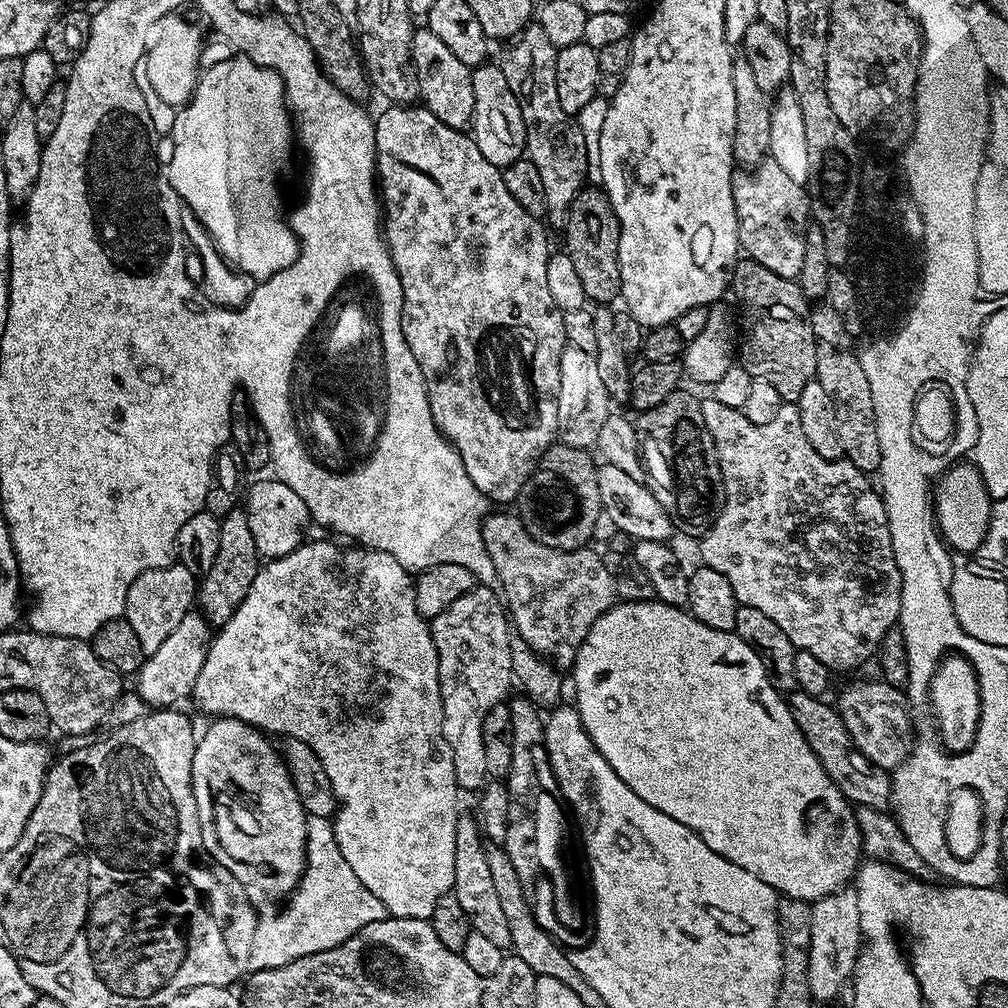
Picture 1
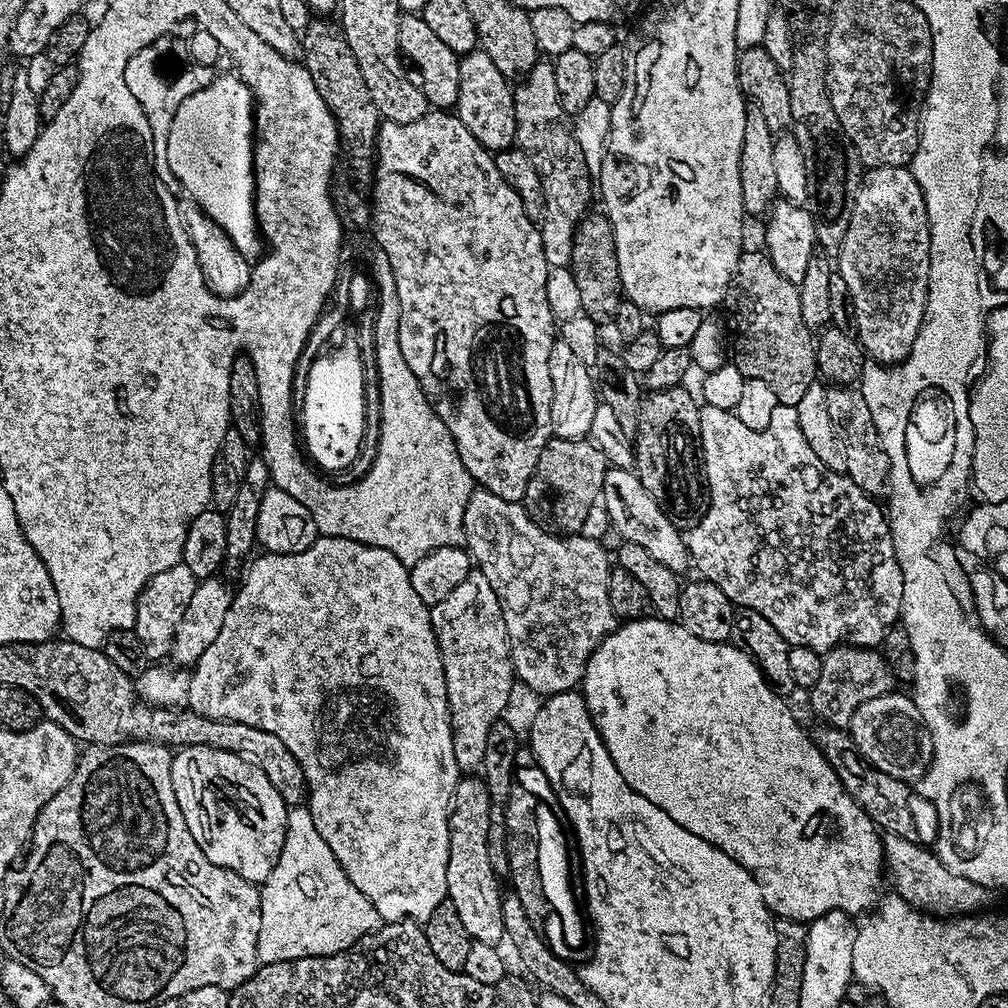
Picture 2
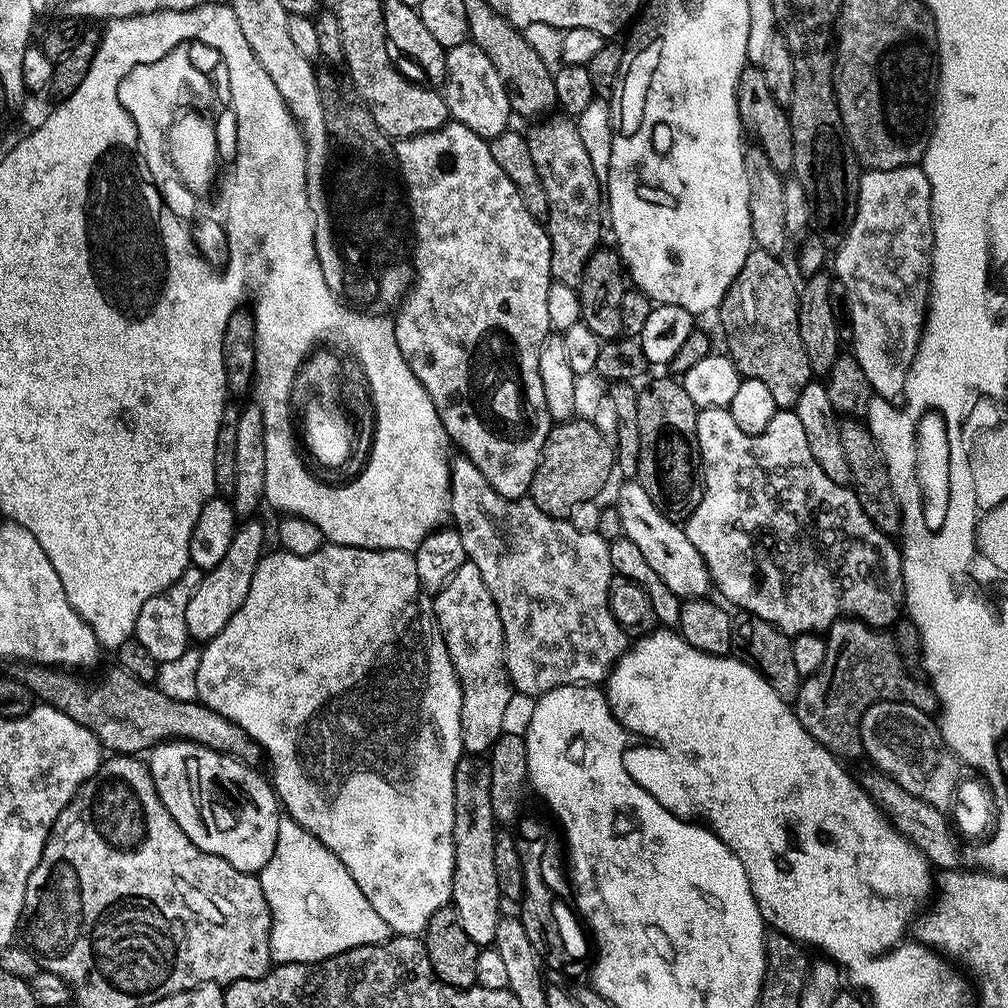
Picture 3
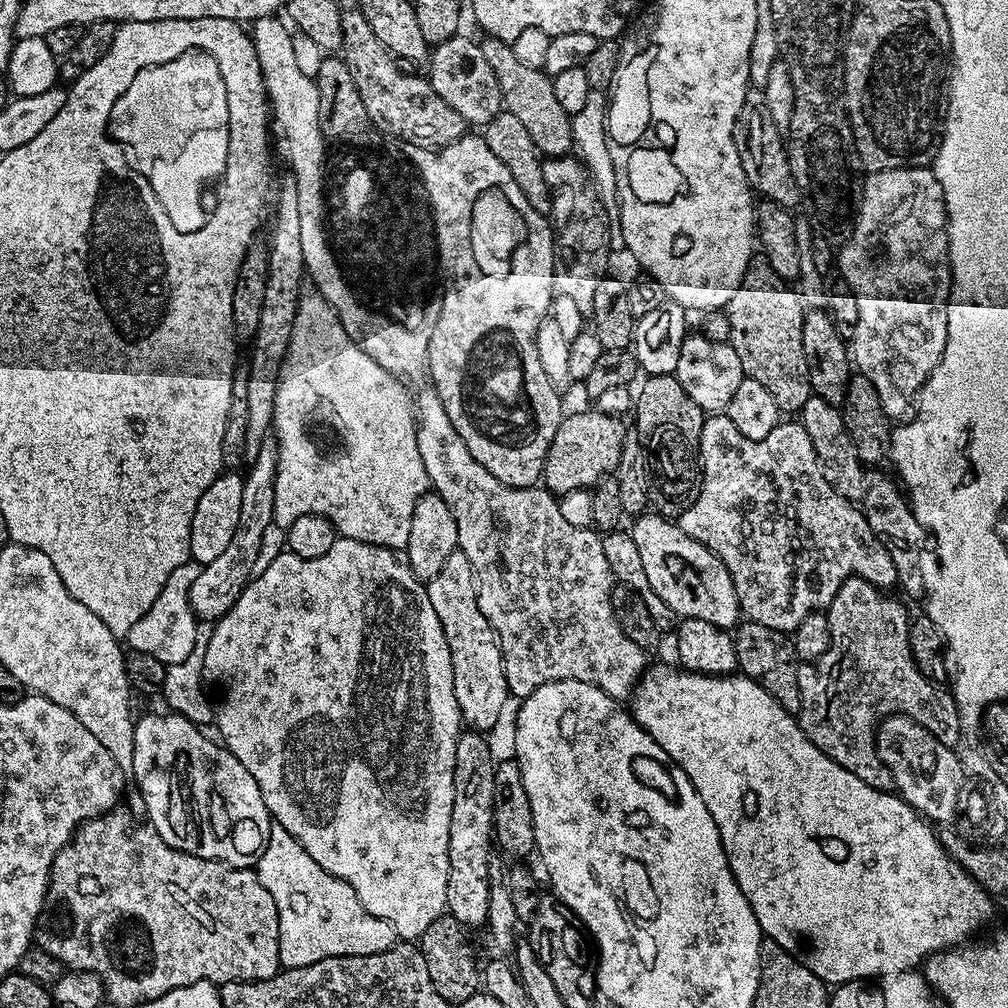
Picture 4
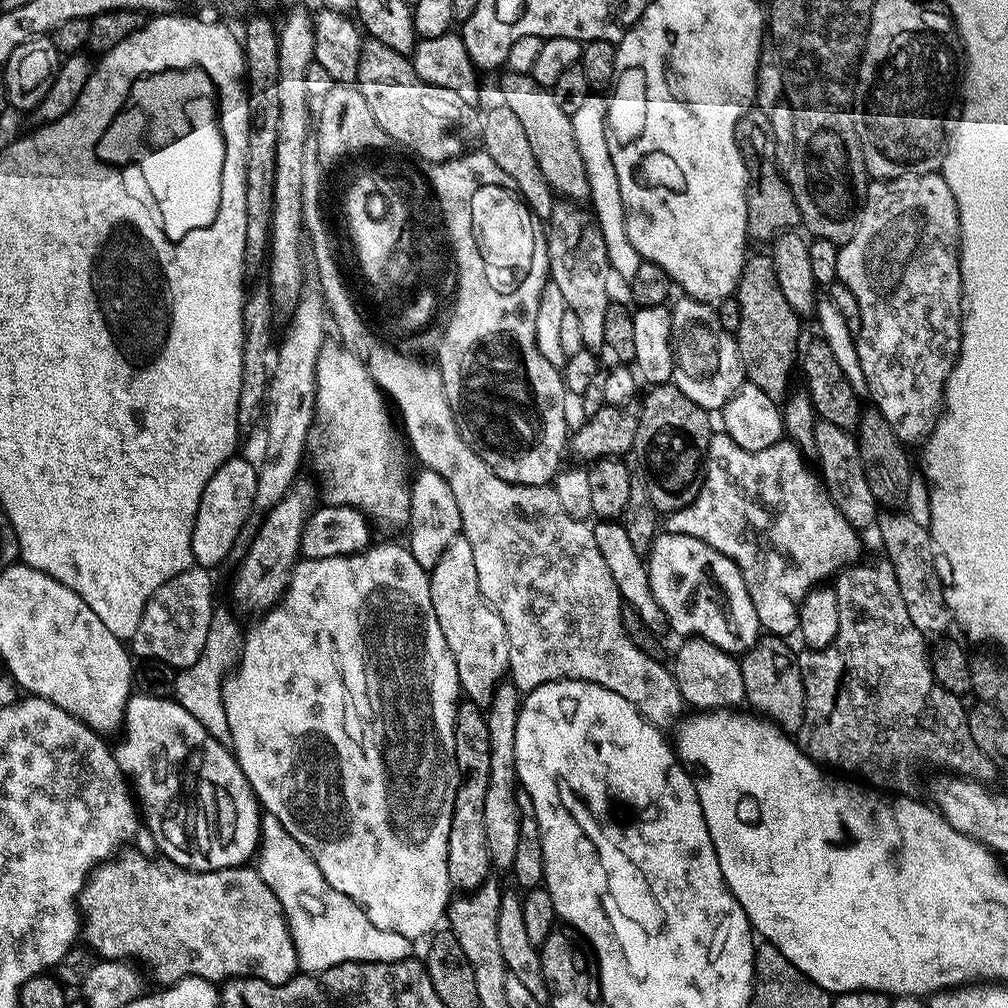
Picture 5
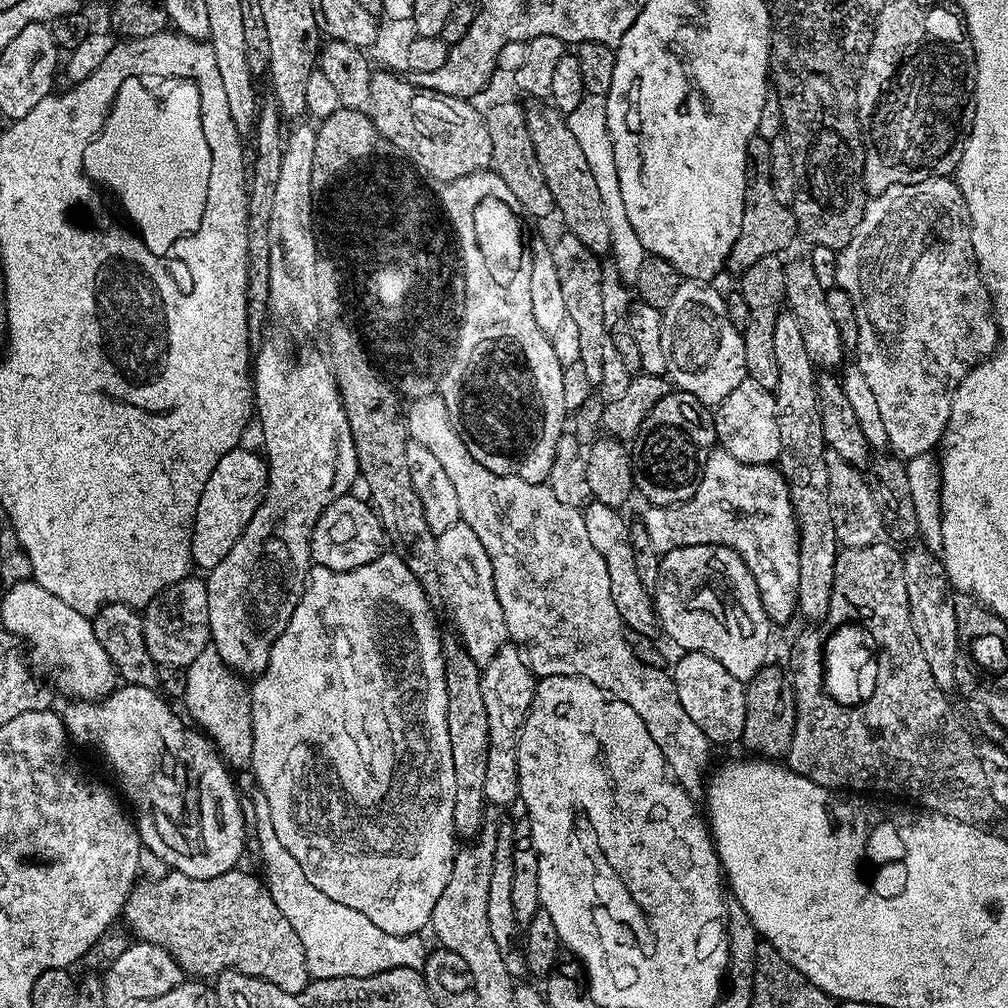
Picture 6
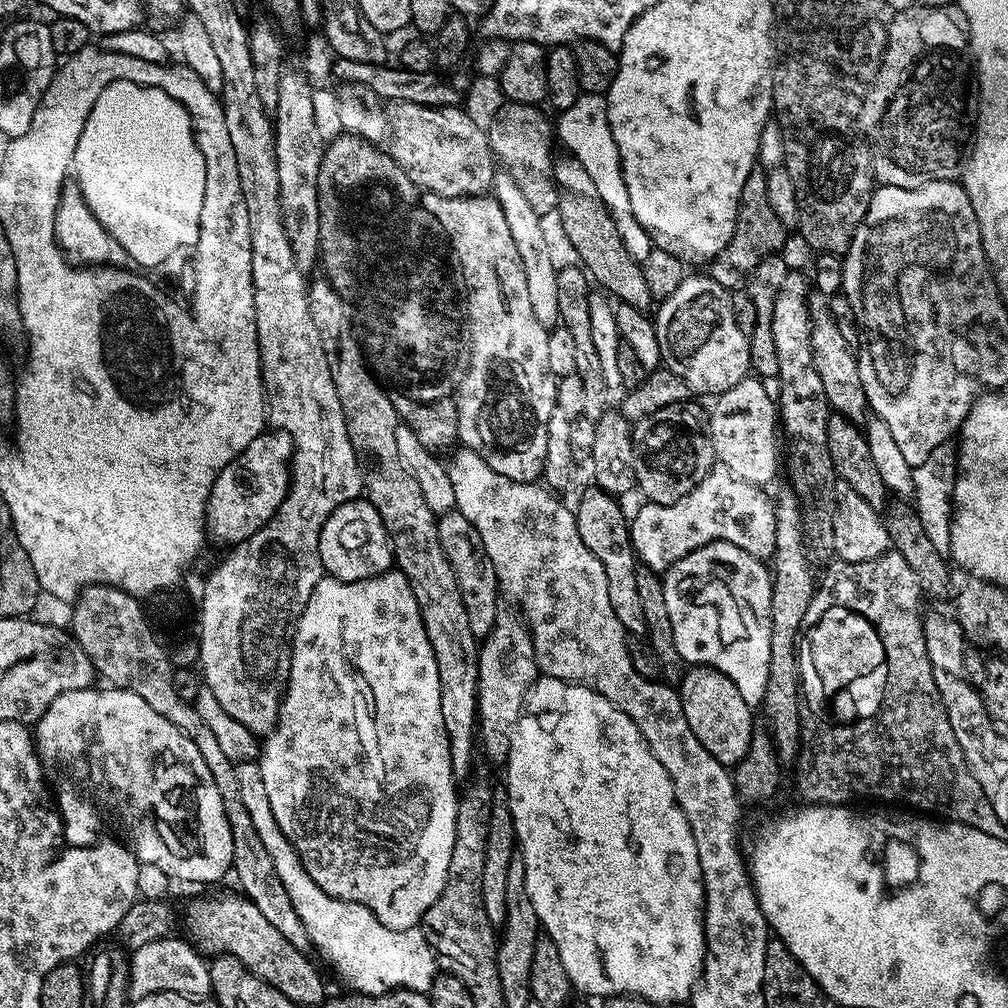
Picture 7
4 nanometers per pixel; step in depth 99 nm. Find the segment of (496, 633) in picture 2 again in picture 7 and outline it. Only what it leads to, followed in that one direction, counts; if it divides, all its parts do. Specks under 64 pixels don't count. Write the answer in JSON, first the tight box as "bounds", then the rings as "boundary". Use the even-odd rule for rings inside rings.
{"bounds":[438,510,498,638],"boundary":[[[455,510],[443,513],[439,517],[438,538],[442,542],[446,558],[450,558],[450,566],[454,566],[454,574],[462,590],[462,602],[466,602],[466,614],[470,617],[470,630],[474,630],[478,638],[483,638],[487,636],[496,621],[498,585],[494,566],[484,553],[482,538],[478,538],[478,530],[474,530],[474,526],[466,522],[464,515]]]}

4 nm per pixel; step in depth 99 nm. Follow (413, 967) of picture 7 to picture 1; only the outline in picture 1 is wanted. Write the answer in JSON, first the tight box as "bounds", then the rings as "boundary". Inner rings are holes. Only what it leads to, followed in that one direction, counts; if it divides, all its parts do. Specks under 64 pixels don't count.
{"bounds":[248,816,386,972],"boundary":[[[317,816],[308,817],[304,873],[284,906],[277,916],[268,916],[265,920],[263,917],[257,923],[248,963],[252,972],[286,966],[286,962],[306,958],[306,954],[330,950],[346,942],[346,938],[362,930],[362,926],[370,926],[370,922],[385,919],[386,916],[384,903],[374,898],[362,882],[358,882],[354,870],[350,870],[350,862],[342,858],[342,850],[338,850],[338,842],[334,838],[332,820]]]}

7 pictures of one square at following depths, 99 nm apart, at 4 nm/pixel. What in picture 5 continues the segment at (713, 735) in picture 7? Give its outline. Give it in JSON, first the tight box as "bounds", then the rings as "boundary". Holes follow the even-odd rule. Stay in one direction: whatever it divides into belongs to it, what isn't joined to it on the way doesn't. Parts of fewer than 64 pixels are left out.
{"bounds":[670,636,745,710],"boundary":[[[701,636],[684,638],[676,648],[670,671],[685,705],[696,710],[732,710],[745,703],[740,661],[733,653],[706,642]]]}

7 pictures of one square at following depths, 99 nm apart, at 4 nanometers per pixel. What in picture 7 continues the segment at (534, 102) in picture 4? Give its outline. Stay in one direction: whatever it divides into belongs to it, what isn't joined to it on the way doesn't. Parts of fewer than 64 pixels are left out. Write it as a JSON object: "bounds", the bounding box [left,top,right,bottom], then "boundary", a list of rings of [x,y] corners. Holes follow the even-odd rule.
{"bounds":[554,154,654,309],"boundary":[[[564,154],[561,160],[559,157],[555,165],[554,178],[558,190],[556,212],[560,216],[560,228],[564,231],[569,246],[576,251],[576,260],[582,265],[584,272],[595,283],[597,280],[601,284],[597,285],[617,301],[635,308],[651,309],[654,301],[643,277],[641,261],[630,258],[630,250],[622,246],[618,226],[614,226],[614,218],[606,210],[590,174],[586,174],[582,162],[575,160],[571,154]]]}

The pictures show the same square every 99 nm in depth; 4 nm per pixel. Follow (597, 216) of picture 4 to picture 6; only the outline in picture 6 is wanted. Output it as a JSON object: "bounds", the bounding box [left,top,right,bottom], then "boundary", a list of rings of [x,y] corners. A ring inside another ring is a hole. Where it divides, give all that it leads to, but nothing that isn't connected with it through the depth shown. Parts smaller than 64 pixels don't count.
{"bounds":[551,232,606,386],"boundary":[[[569,232],[563,233],[556,244],[551,245],[554,266],[557,267],[558,282],[561,283],[562,298],[566,302],[566,314],[578,325],[578,339],[582,354],[580,361],[586,366],[586,375],[590,377],[593,386],[602,382],[602,346],[606,342],[606,328],[604,332],[604,300],[606,293],[602,290],[603,266],[601,260],[584,243],[579,242]]]}

